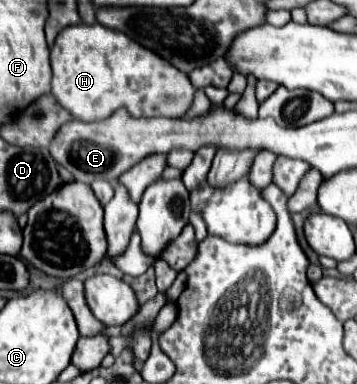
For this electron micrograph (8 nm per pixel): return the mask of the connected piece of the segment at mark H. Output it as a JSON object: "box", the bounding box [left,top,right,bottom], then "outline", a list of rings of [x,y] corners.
{"box":[51,24,195,120],"outline":[[[75,24],[59,32],[51,47],[51,94],[77,120],[107,120],[115,110],[125,106],[137,118],[181,118],[189,112],[195,86],[189,76],[173,68],[153,50],[129,40],[123,32],[95,24]]]}

